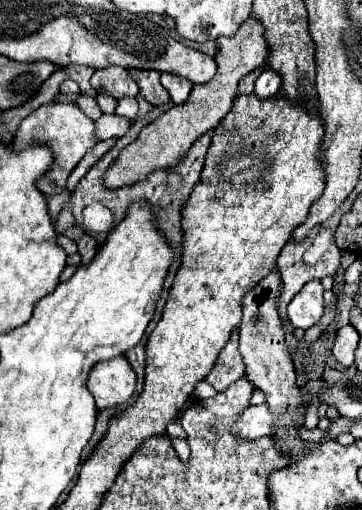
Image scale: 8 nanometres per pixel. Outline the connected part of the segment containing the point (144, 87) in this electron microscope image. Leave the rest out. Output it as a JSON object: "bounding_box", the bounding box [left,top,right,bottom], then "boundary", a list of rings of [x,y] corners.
{"bounding_box":[130,70,170,106],"boundary":[[[130,70],[130,76],[140,86],[140,96],[150,102],[152,106],[164,106],[170,102],[170,96],[160,84],[158,72],[146,72],[146,70]]]}

